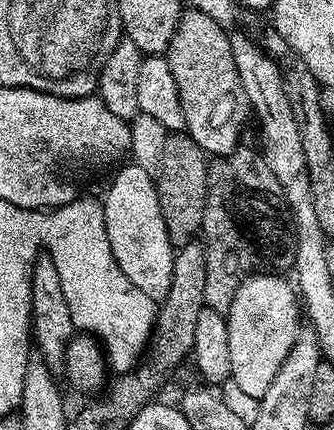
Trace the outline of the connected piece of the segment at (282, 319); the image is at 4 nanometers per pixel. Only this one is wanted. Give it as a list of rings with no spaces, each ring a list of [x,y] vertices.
[[[255,273],[242,280],[240,289],[236,289],[236,297],[232,297],[230,310],[225,312],[228,325],[228,350],[232,352],[232,373],[230,378],[240,385],[242,392],[259,398],[260,389],[272,385],[275,370],[284,365],[284,359],[296,341],[300,324],[300,296],[295,284],[290,283],[278,273]]]

